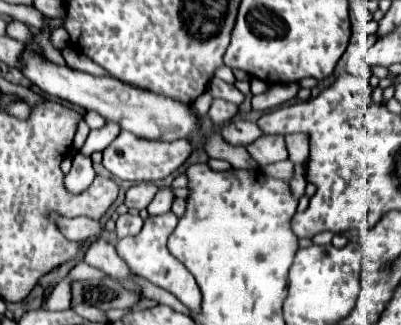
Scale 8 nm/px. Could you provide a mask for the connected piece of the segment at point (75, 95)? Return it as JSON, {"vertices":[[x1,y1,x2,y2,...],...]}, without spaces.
{"vertices":[[24,49,22,53,22,75,38,85,44,93,70,101,86,111,98,111,104,119,120,123,124,131,130,131,144,139,160,139,160,141,174,141,174,139,188,139,188,135,198,127,198,115,190,105,184,105,172,97,158,95,144,89,134,89,118,79,112,77,94,77,82,71,74,71,68,65,54,65,44,55,30,53]]}

